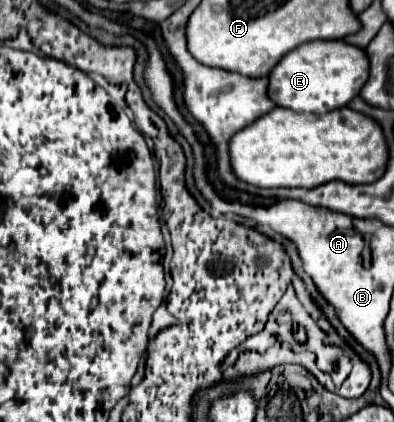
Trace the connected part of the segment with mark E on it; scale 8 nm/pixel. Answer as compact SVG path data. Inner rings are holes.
M315 41L297 47L283 57L275 71L269 75L269 97L279 107L295 111L327 113L345 107L353 97L359 95L363 83L367 83L369 59L359 47L351 47L345 41Z

